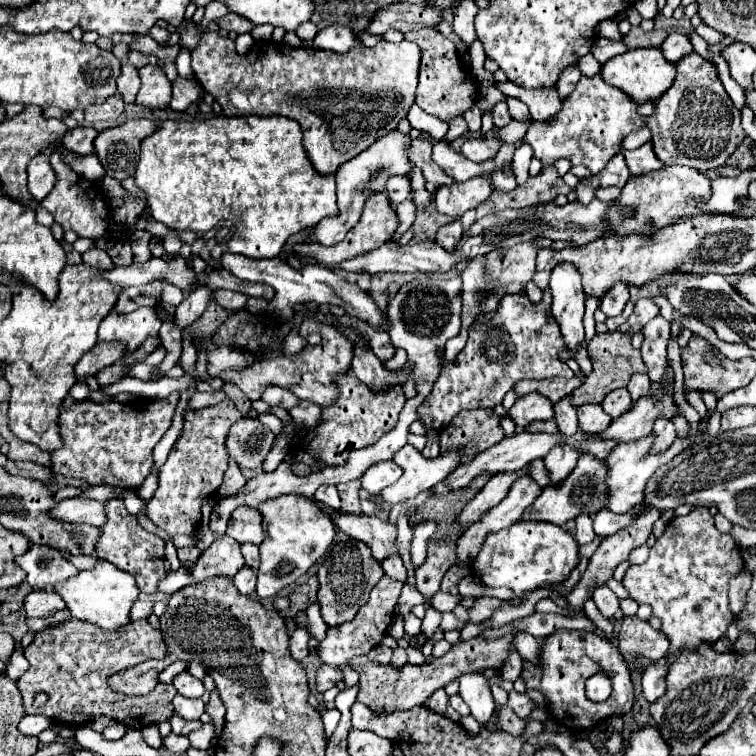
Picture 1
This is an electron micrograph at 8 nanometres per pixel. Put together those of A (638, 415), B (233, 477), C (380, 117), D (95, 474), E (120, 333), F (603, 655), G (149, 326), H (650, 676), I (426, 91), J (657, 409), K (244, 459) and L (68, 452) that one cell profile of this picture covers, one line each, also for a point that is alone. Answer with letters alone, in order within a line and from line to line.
A J
B
C
D L
E G
F
H
I
K

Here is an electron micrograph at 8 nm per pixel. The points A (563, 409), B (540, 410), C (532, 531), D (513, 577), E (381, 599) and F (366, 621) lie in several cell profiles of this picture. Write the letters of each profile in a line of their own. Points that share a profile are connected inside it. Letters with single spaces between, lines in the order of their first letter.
A
B
C D
E F

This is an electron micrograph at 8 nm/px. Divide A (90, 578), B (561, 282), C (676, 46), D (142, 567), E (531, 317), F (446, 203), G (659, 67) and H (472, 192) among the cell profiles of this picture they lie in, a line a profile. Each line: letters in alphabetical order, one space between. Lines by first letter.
A
B
C
D
E
F H
G

